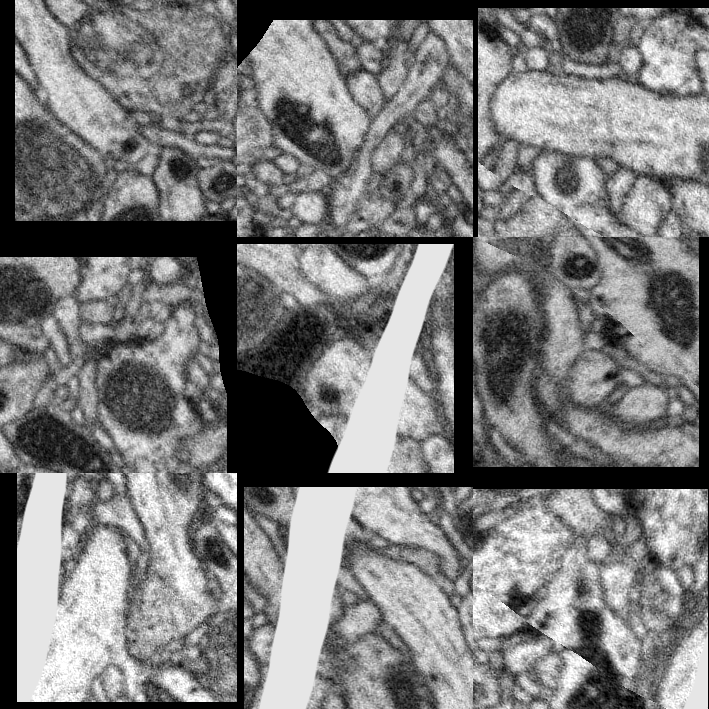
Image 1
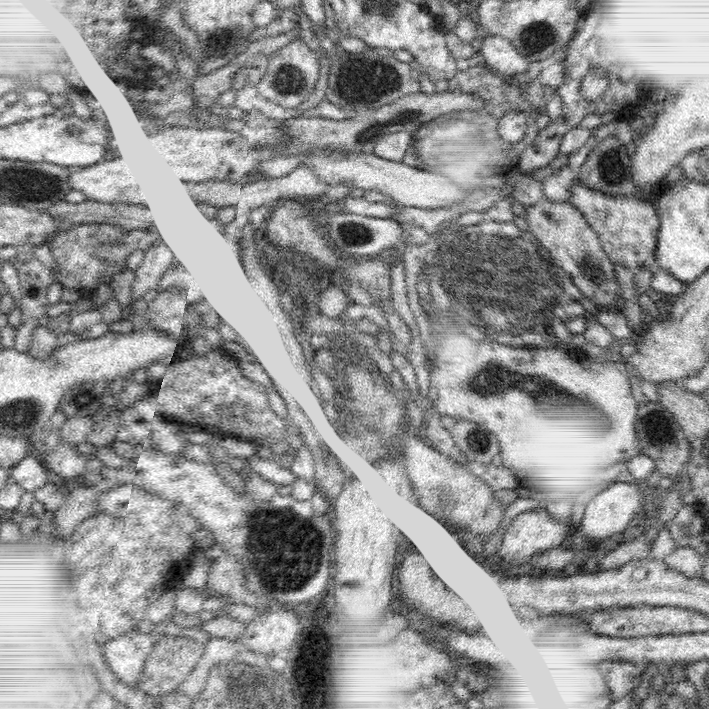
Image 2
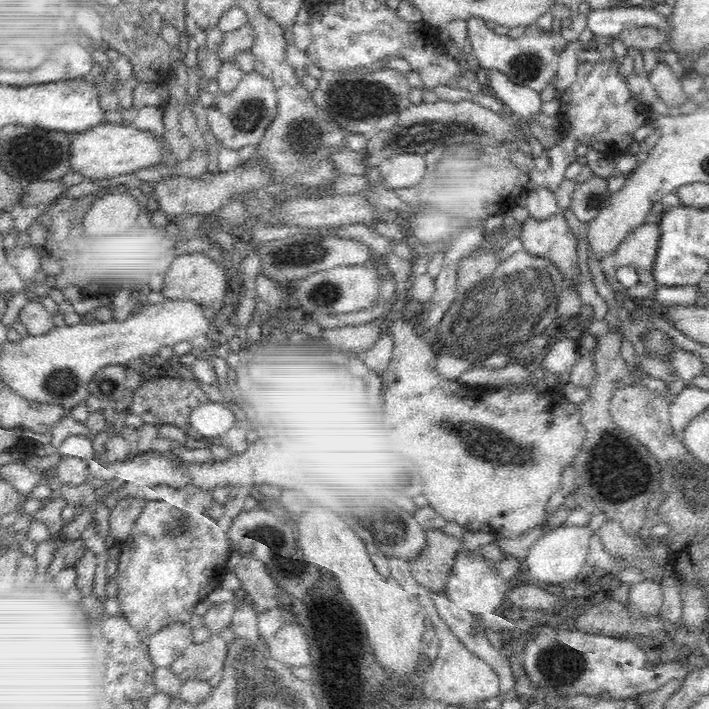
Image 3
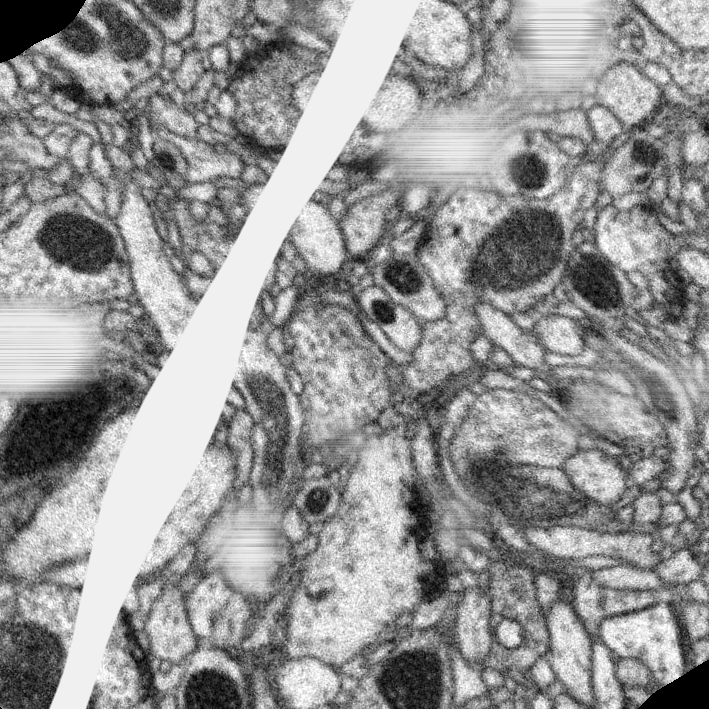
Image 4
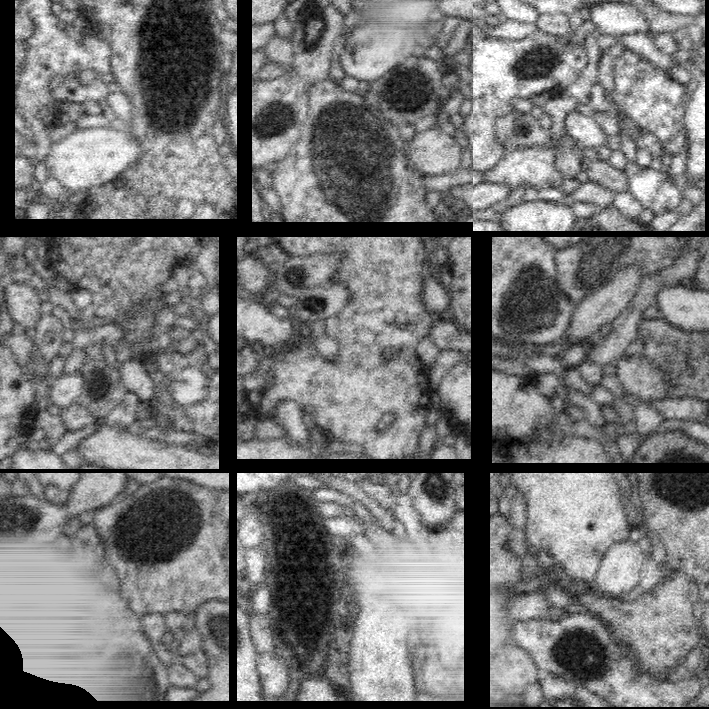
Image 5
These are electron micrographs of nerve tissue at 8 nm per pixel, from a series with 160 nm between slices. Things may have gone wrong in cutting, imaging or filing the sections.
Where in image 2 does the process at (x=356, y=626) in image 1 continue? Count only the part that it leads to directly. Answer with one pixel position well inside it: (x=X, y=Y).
(x=158, y=255)

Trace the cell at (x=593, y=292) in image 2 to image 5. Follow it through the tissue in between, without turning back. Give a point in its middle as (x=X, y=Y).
(x=542, y=225)

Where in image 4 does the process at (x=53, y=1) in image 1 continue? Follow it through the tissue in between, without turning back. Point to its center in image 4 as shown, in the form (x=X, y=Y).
(x=557, y=332)

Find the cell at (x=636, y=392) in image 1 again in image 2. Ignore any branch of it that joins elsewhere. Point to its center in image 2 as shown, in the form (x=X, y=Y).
(x=608, y=514)

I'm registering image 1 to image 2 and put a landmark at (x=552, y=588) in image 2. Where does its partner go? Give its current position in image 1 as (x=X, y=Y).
(x=541, y=445)

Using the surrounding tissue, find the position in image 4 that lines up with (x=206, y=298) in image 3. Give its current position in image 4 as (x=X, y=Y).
(x=342, y=230)

